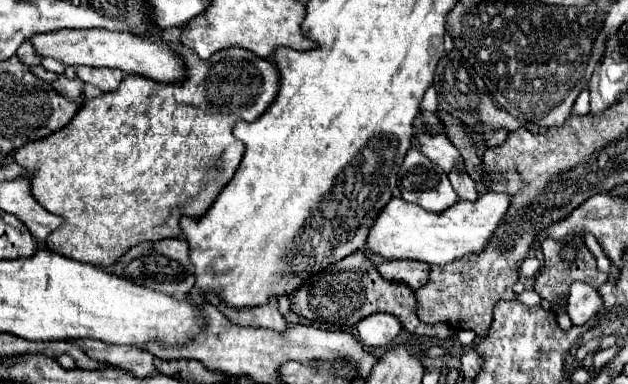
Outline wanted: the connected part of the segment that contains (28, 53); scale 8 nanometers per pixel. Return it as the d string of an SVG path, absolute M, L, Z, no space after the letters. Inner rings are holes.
M23 42L23 44L19 46L17 56L19 56L19 60L21 60L23 64L27 64L27 66L31 66L31 64L39 64L39 62L41 62L41 56L35 54L35 50L33 50L33 46L31 46L29 42Z

